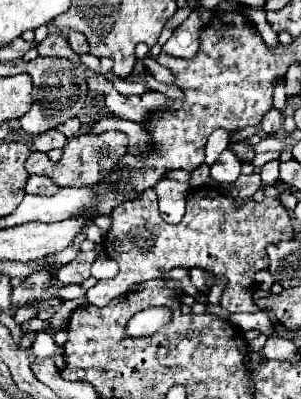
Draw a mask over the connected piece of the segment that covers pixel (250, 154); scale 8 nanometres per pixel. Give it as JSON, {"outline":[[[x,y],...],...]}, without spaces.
{"outline":[[[231,141],[229,149],[243,161],[243,163],[253,163],[255,157],[255,149],[253,145],[249,145],[247,141]]]}

